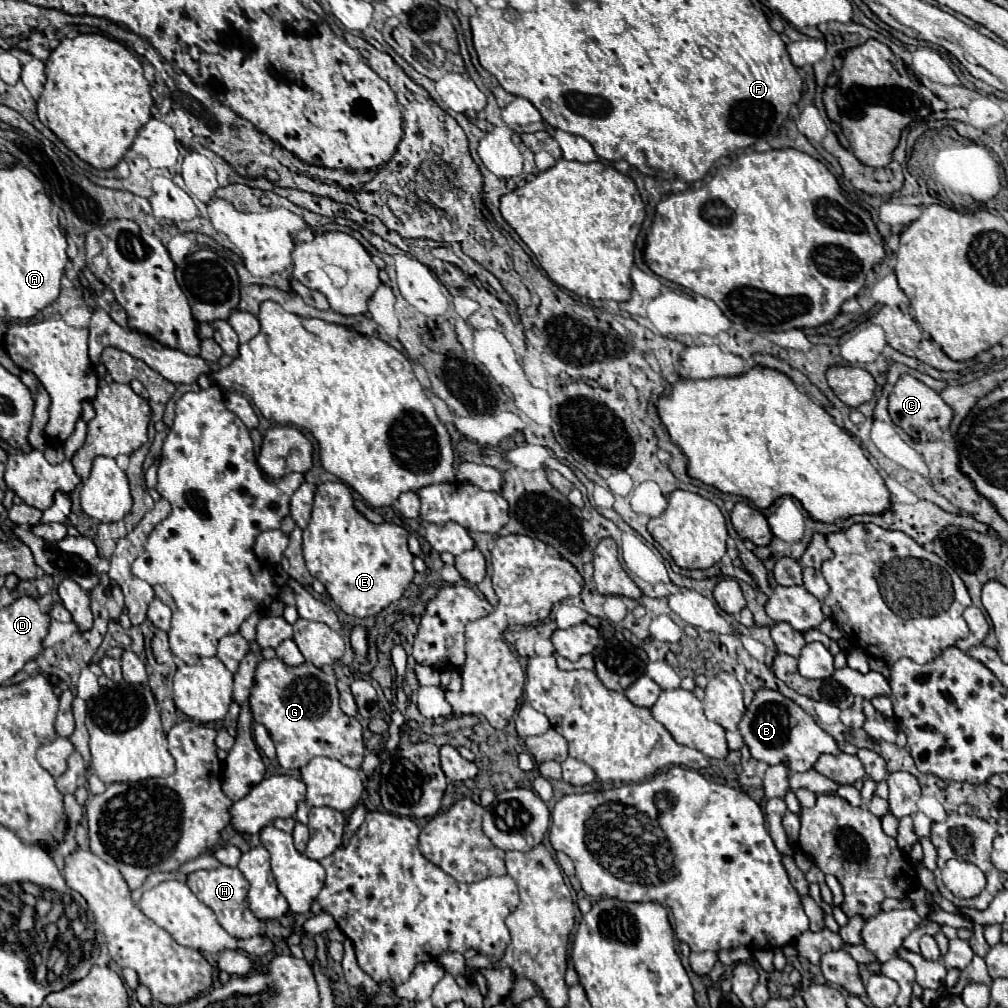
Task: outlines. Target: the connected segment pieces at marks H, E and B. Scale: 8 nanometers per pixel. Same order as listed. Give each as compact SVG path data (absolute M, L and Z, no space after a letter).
M219 866L215 870L199 870L189 874L187 878L187 886L191 888L191 892L203 902L207 904L215 916L217 922L233 936L233 938L251 938L257 936L261 932L263 922L255 920L253 912L247 908L247 880L243 880L243 874L237 868L227 868L227 866Z
M323 482L315 494L311 522L303 530L303 556L307 570L325 584L333 602L345 614L365 618L399 600L415 577L407 536L407 530L397 524L373 524L359 514L347 484Z
M771 688L755 690L753 702L747 706L747 712L739 722L739 732L755 760L761 760L769 766L785 764L791 772L807 772L821 754L841 752L837 742L813 720L813 716Z

